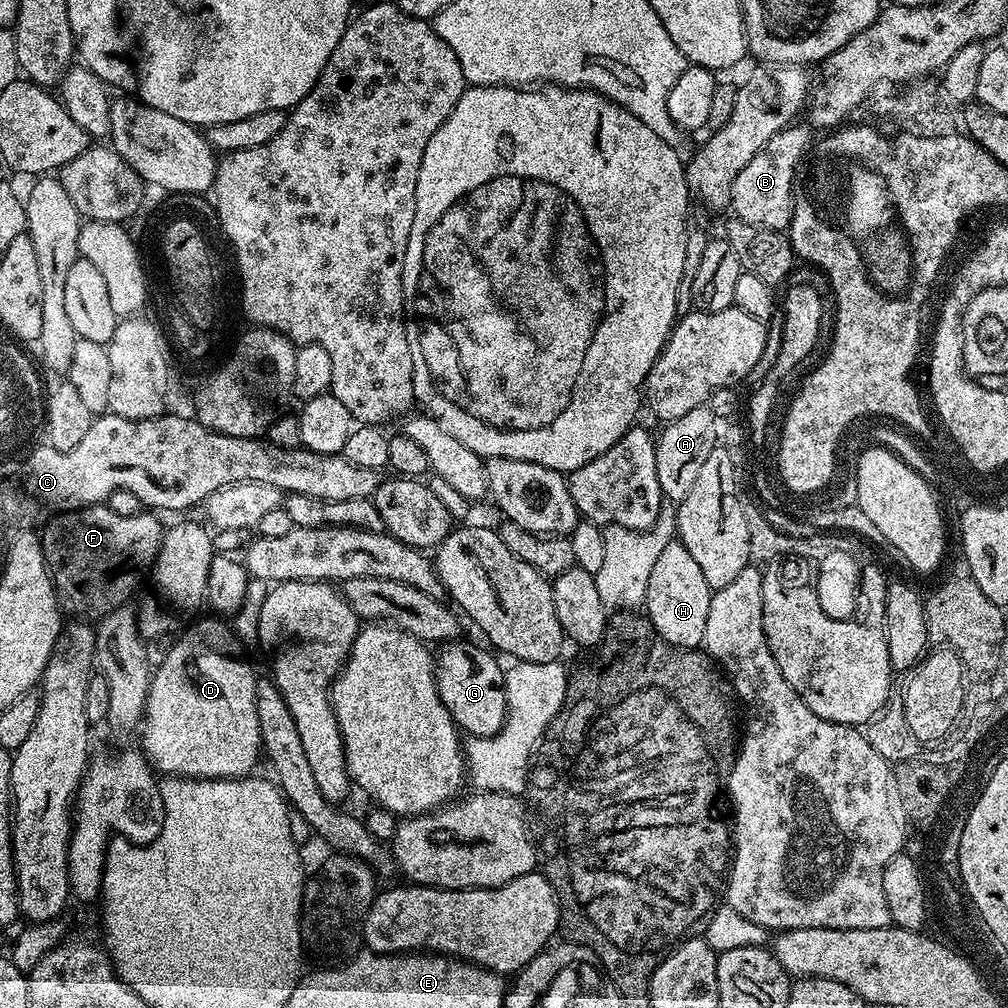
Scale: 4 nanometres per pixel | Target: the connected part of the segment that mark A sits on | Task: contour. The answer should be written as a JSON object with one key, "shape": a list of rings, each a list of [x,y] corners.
{"shape":[[[701,406],[690,410],[690,414],[682,414],[682,418],[669,420],[655,437],[656,465],[658,466],[658,486],[664,491],[669,501],[679,502],[694,486],[706,457],[718,443],[718,421],[711,407]]]}

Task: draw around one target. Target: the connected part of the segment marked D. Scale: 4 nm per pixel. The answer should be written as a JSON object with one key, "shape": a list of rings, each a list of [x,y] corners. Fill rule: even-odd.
{"shape":[[[210,617],[206,620],[200,621],[198,624],[194,625],[192,629],[189,630],[188,633],[185,634],[184,637],[181,638],[180,641],[177,642],[176,645],[173,646],[172,649],[169,650],[168,653],[164,656],[164,661],[161,662],[160,665],[155,665],[154,671],[151,673],[149,682],[148,682],[148,693],[146,694],[146,704],[144,706],[144,719],[142,723],[139,725],[138,728],[138,737],[140,736],[140,744],[139,747],[142,749],[145,756],[148,757],[148,763],[151,765],[153,769],[157,773],[163,774],[165,777],[170,776],[191,776],[193,780],[238,780],[244,777],[247,777],[249,775],[248,772],[251,770],[252,767],[256,764],[256,759],[261,759],[262,756],[262,749],[260,746],[260,731],[258,730],[258,706],[256,705],[256,681],[258,679],[257,673],[252,673],[252,668],[250,665],[247,664],[246,661],[243,660],[242,657],[240,657],[240,648],[238,645],[236,645],[236,640],[234,637],[232,637],[232,632],[230,629],[227,628],[227,626],[218,621],[221,619]]]}

